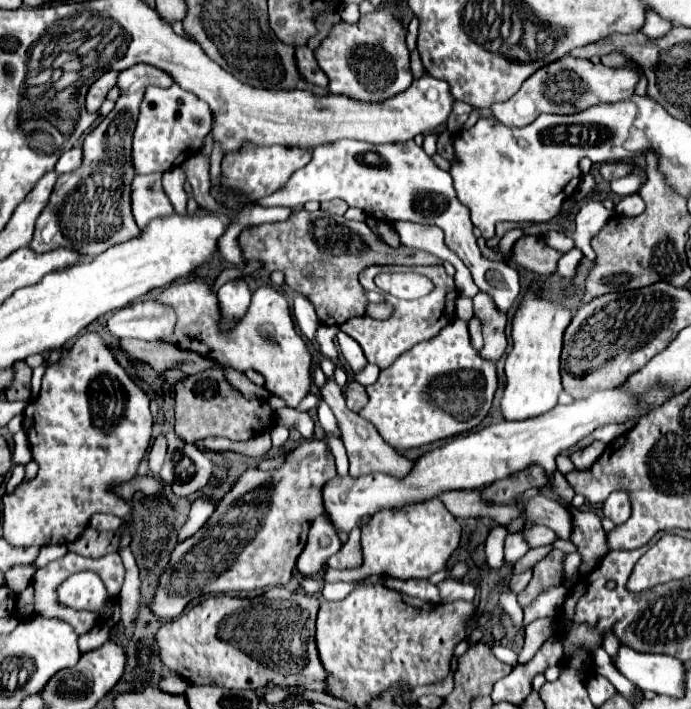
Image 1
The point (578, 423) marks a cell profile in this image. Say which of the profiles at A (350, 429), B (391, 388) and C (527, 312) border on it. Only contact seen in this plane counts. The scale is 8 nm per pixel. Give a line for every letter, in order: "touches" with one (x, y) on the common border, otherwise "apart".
A: touches (383, 473)
B: touches (466, 432)
C: touches (528, 418)

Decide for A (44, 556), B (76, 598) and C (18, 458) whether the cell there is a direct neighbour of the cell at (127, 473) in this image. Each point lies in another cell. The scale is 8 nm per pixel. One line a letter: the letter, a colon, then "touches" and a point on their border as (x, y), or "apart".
A: touches (54, 544)
B: apart
C: touches (28, 443)

